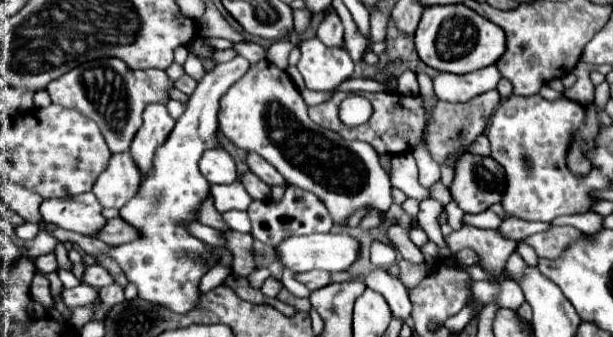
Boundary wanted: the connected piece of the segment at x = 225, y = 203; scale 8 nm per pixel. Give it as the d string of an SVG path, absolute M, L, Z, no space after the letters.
M236 179L230 185L212 185L210 193L212 193L214 205L216 205L216 209L220 213L224 213L228 209L240 209L240 211L244 211L252 203L252 199L246 193L246 189L244 189L244 185L242 185L240 179Z

